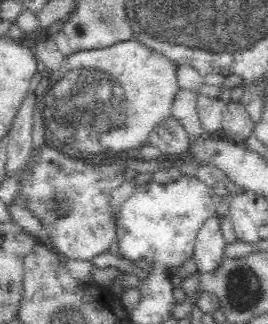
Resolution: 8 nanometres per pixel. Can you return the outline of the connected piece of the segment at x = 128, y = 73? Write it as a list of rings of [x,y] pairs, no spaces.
[[[134,38],[127,41],[115,42],[112,46],[94,50],[80,50],[80,52],[70,54],[70,56],[64,58],[64,62],[60,65],[56,75],[47,85],[48,92],[40,108],[43,118],[44,135],[48,143],[51,143],[51,147],[54,147],[55,150],[63,152],[64,155],[72,158],[87,159],[89,161],[114,158],[118,152],[127,152],[128,150],[142,147],[147,143],[148,136],[152,133],[152,130],[172,117],[176,92],[179,90],[177,74],[178,65],[175,62],[162,56],[159,52],[148,48],[143,42],[137,41]]]

